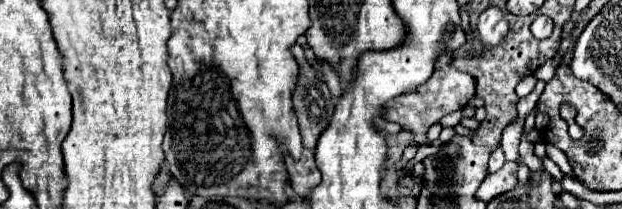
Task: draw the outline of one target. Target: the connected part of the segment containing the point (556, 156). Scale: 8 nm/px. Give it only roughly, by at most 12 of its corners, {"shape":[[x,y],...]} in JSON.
{"shape":[[547,144],[547,156],[561,168],[563,174],[573,174],[567,156]]}

